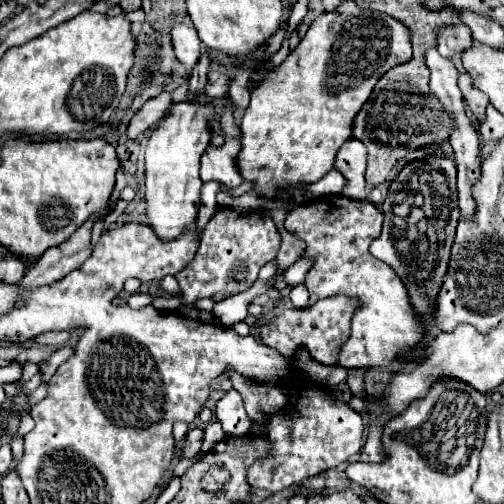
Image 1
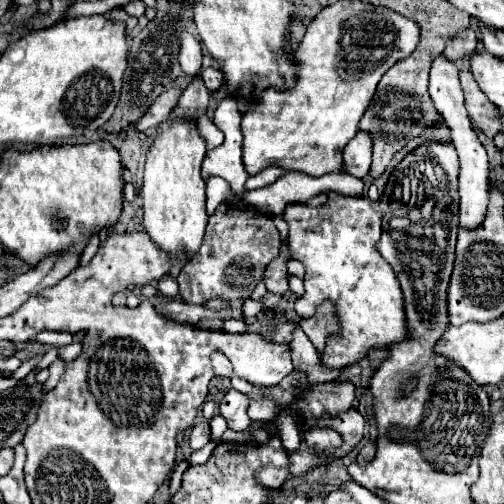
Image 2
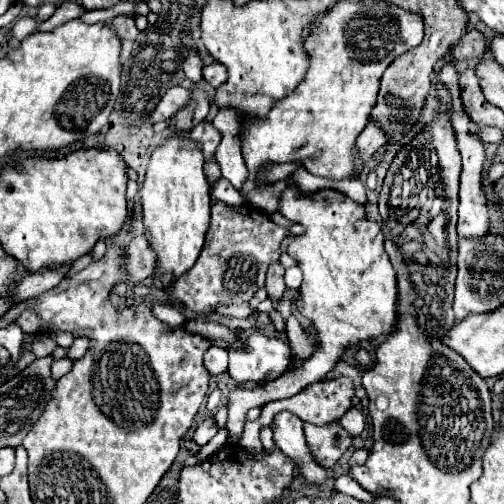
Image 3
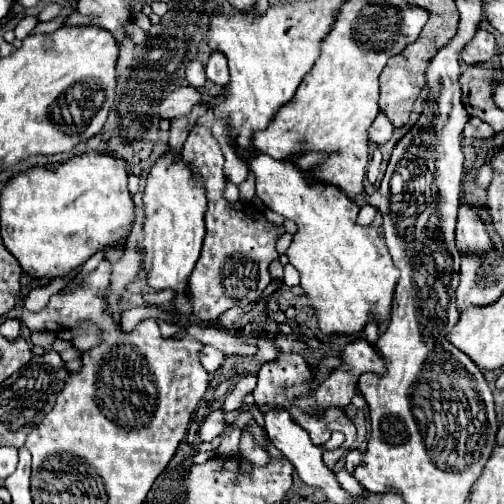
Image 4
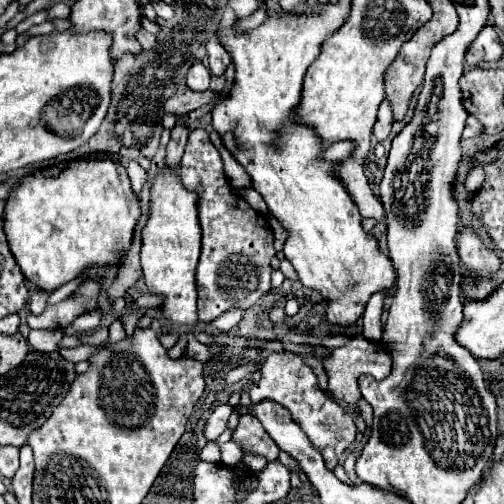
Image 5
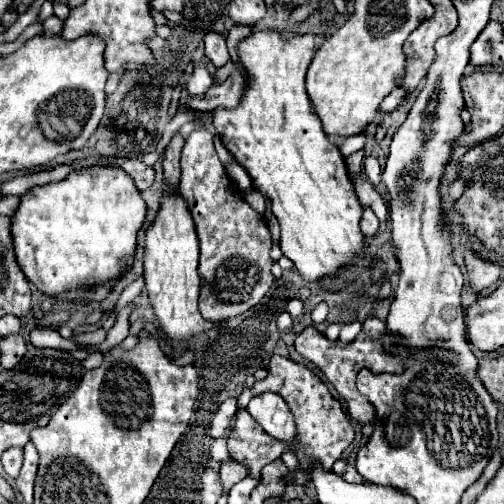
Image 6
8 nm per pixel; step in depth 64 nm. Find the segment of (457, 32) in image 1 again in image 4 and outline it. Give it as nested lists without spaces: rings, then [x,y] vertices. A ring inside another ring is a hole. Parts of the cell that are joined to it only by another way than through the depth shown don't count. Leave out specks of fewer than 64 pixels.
[[[478,30],[474,34],[474,38],[462,48],[460,52],[460,60],[466,64],[480,64],[480,62],[488,62],[490,58],[496,56],[496,40],[490,32],[486,30]]]

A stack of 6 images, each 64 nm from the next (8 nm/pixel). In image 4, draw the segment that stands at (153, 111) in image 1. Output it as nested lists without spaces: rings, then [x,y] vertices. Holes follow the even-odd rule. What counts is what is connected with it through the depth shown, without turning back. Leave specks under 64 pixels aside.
[[[184,86],[184,88],[176,88],[172,90],[160,104],[160,110],[158,110],[158,116],[162,120],[172,120],[176,116],[182,116],[182,114],[188,114],[192,110],[194,104],[198,104],[202,100],[200,92],[194,90],[192,86]]]

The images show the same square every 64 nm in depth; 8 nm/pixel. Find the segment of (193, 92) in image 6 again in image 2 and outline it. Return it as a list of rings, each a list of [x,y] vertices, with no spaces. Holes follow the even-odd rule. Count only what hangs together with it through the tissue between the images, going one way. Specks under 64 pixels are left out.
[[[188,30],[180,32],[178,62],[188,76],[196,76],[196,72],[200,72],[202,68],[202,46]]]

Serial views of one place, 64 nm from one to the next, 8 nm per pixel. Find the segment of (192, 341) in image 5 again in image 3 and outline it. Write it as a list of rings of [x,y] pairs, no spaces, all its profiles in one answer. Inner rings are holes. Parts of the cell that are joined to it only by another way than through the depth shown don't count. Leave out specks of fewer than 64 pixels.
[[[211,346],[204,354],[204,366],[211,375],[218,375],[228,370],[228,352]]]

